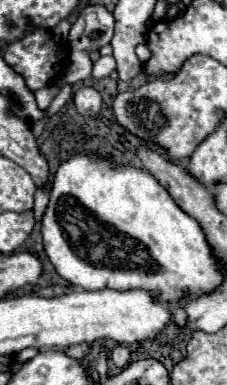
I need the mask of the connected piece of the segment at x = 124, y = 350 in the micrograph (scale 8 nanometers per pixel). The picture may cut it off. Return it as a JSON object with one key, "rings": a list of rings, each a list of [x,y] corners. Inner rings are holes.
{"rings":[[[116,345],[112,351],[110,351],[110,359],[116,363],[118,369],[126,367],[130,363],[130,357],[132,357],[132,351],[126,347],[126,345]]]}

